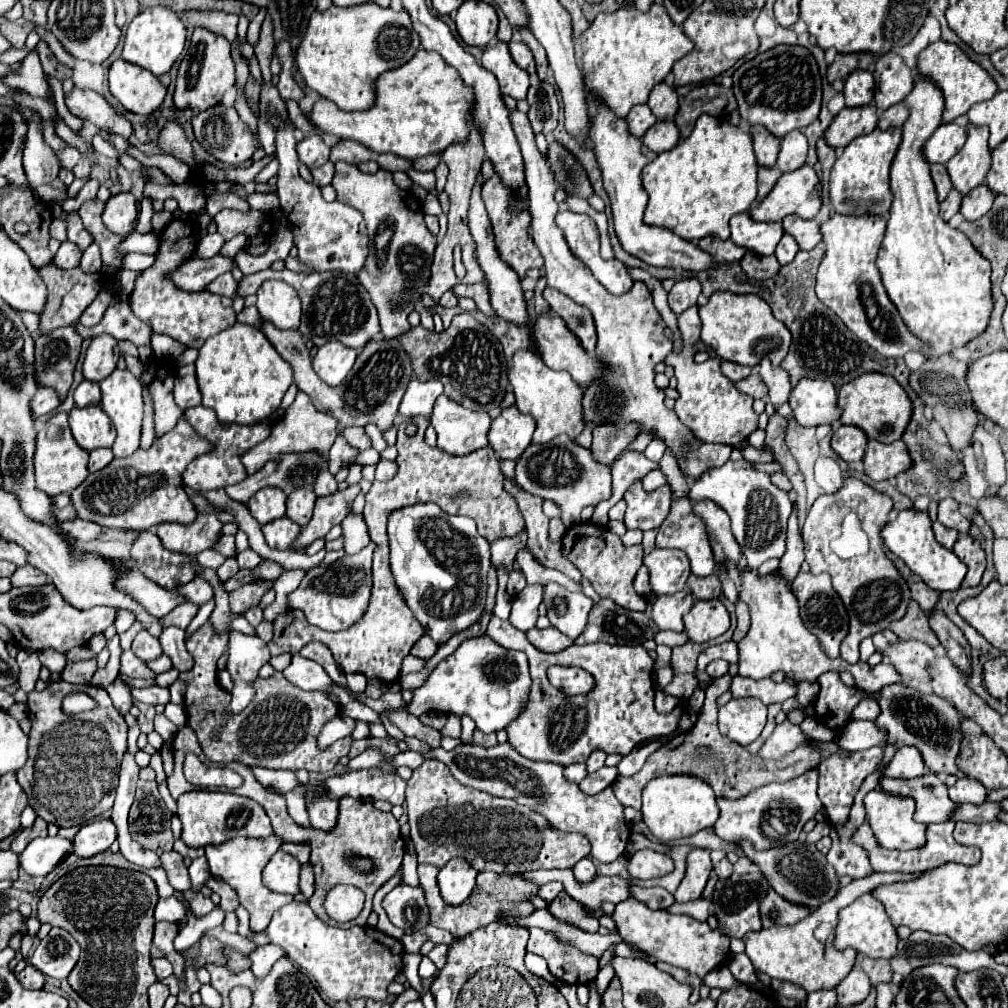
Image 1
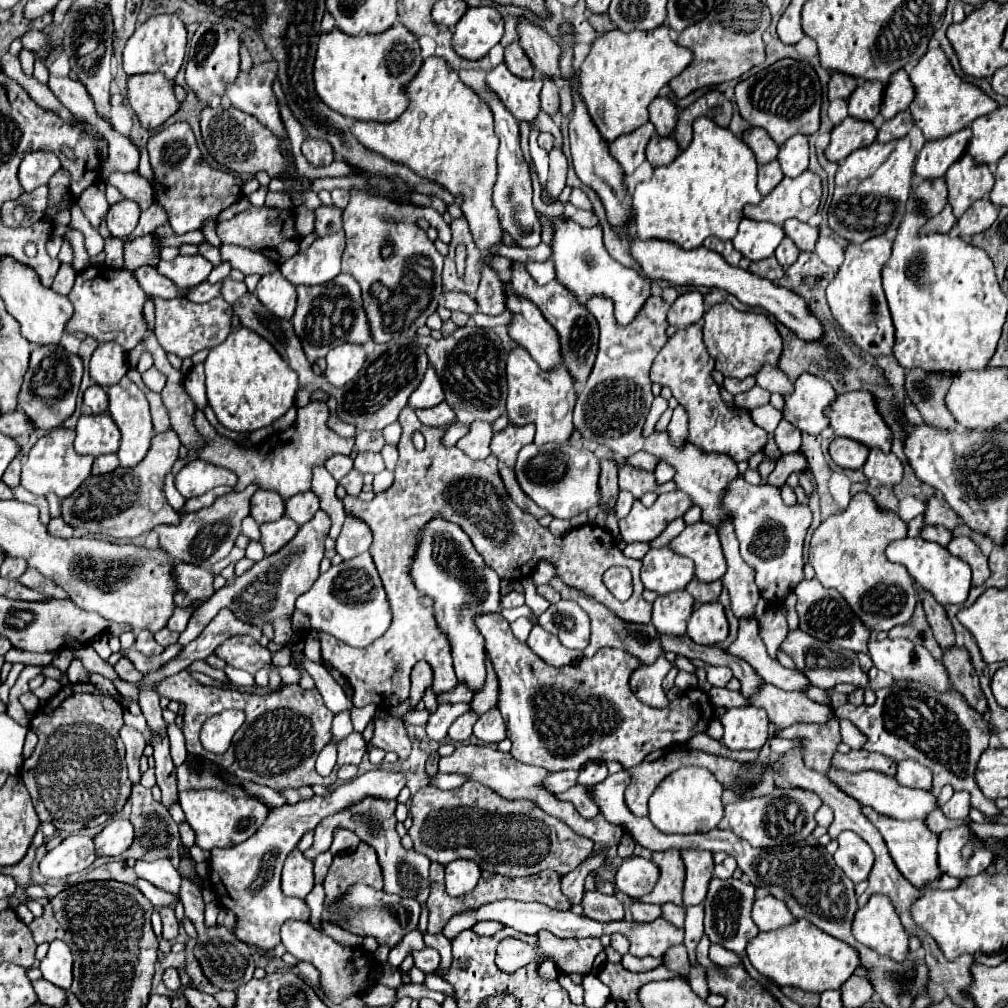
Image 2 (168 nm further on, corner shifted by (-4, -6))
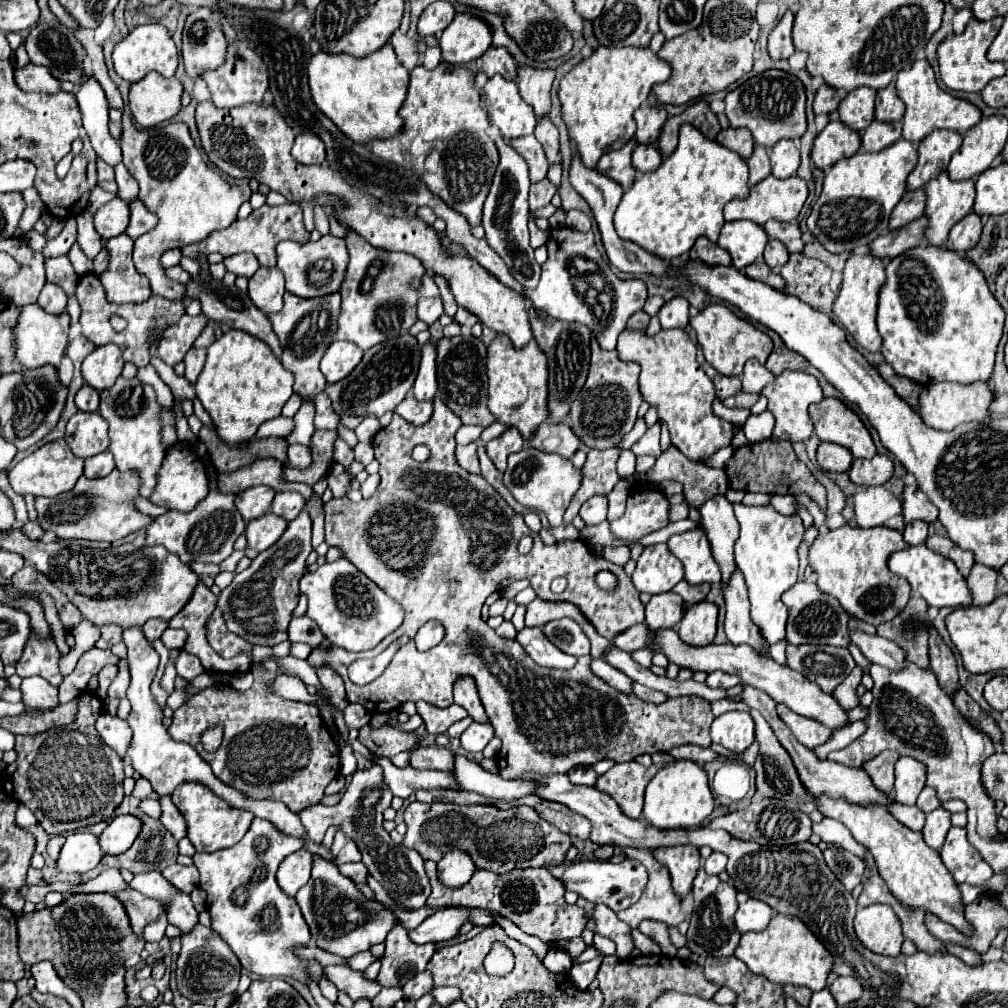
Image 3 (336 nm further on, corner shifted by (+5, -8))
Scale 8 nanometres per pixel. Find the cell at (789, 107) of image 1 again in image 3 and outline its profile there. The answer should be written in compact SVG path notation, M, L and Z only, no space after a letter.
M769 69L747 79L743 85L727 93L725 105L725 115L731 127L747 127L753 133L755 143L767 149L781 139L797 139L807 131L805 87L795 75L779 69Z

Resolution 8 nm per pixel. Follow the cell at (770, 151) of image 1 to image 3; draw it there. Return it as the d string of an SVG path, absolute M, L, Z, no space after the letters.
M729 127L729 129L725 129L725 131L721 131L717 135L717 143L721 143L723 147L735 151L745 161L751 157L751 153L755 149L755 141L753 141L749 129L733 129L733 127Z

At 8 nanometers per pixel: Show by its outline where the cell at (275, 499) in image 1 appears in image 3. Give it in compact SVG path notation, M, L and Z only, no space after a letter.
M259 485L259 487L253 487L253 489L241 491L235 499L235 505L237 505L241 517L245 521L251 521L251 519L257 519L257 517L261 517L269 511L273 497L275 497L273 489Z

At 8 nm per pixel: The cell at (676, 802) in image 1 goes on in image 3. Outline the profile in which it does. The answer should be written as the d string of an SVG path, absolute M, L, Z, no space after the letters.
M675 761L663 767L647 785L643 817L657 829L689 829L699 827L715 809L715 799L707 785L707 773L693 761Z

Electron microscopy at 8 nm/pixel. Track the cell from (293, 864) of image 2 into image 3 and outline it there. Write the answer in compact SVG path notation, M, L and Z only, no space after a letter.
M299 849L297 853L285 857L285 861L279 865L277 883L287 895L295 897L295 893L309 881L309 873L311 873L311 853Z

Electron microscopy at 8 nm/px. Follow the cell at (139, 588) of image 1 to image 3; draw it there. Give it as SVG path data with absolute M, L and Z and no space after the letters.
M167 627L165 633L161 635L161 641L167 649L183 649L183 643L187 639L187 633L183 629L171 629Z

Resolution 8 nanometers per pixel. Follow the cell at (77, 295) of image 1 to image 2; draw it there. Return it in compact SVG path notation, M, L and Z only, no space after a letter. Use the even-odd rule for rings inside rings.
M106 265L98 267L86 267L76 275L74 289L70 291L70 301L74 305L74 317L68 323L68 331L84 331L86 335L92 335L98 343L106 341L116 341L120 343L128 353L144 339L146 335L146 323L144 323L144 303L146 303L146 293L134 283L134 277L126 269L112 269ZM100 327L118 327L118 331L108 331L104 333Z

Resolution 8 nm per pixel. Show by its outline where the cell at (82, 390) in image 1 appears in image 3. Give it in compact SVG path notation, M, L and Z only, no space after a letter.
M83 385L75 397L75 405L81 409L81 411L97 411L99 407L99 391L89 387L89 385Z

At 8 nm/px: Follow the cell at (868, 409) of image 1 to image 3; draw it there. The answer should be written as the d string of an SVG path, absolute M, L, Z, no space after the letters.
M827 397L809 405L809 415L815 423L815 435L821 441L847 447L853 457L875 457L875 443L863 421L837 397Z

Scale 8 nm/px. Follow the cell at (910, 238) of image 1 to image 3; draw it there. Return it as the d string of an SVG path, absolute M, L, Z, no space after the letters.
M919 245L913 247L887 265L887 279L879 291L877 327L883 339L881 353L885 361L903 377L915 379L921 385L939 381L973 383L987 381L993 373L995 353L1003 335L1005 311L987 287L979 267L947 247Z

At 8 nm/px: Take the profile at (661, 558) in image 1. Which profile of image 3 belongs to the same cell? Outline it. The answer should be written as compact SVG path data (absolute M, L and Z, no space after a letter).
M665 543L645 547L633 571L633 585L637 591L649 595L671 591L681 579L683 565L675 555L669 553Z

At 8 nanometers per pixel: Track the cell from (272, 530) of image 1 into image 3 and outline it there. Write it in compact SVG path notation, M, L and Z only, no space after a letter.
M271 511L259 519L247 523L247 545L257 553L269 549L287 529L287 521L273 515Z

